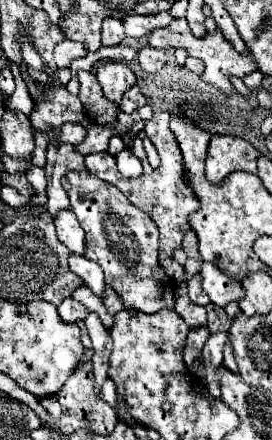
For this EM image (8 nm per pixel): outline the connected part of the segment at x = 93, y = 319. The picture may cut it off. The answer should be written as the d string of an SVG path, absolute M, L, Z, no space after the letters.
M90 312L86 318L86 328L88 334L92 338L92 346L94 346L94 376L96 376L96 390L100 390L104 378L108 376L108 356L112 354L112 336L110 330L106 330L98 318L96 312Z

